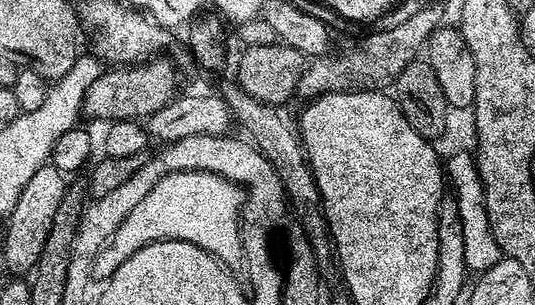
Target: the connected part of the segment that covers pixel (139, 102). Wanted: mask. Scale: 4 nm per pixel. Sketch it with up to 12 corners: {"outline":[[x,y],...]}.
{"outline":[[165,57],[110,68],[90,88],[86,118],[151,118],[176,97]]}

